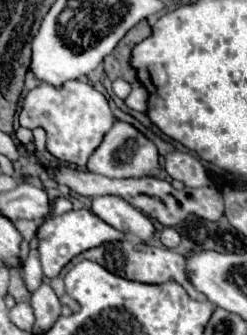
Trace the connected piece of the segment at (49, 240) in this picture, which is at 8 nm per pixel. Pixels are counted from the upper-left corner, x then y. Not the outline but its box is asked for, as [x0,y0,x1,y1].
[37,208,123,280]

